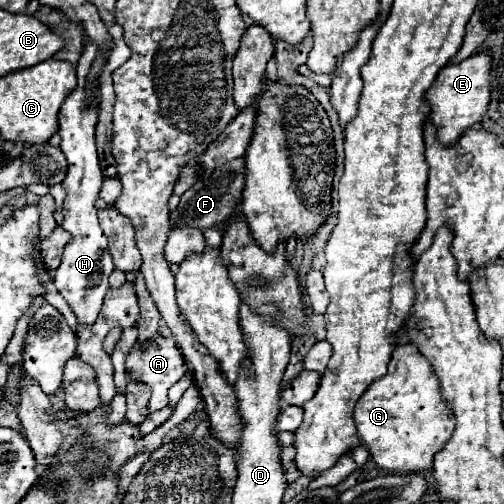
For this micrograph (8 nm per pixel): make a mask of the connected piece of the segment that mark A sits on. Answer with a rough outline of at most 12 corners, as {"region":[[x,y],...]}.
{"region":[[160,332],[126,356],[130,380],[152,388],[150,414],[170,404],[168,390],[186,364]]}

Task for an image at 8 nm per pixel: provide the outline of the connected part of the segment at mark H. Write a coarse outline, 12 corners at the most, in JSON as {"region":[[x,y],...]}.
{"region":[[84,38],[78,86],[58,122],[68,158],[64,224],[72,244],[54,272],[80,324],[94,324],[114,270],[94,200],[100,94]]}

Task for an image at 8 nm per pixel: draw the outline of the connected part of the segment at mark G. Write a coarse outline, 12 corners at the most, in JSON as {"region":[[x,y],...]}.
{"region":[[398,346],[354,422],[388,472],[422,472],[454,420],[432,366]]}

